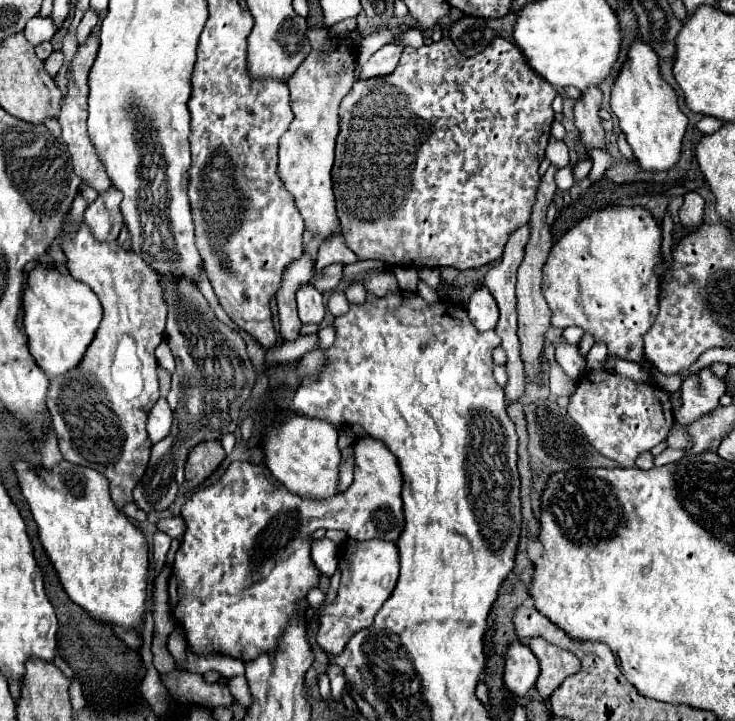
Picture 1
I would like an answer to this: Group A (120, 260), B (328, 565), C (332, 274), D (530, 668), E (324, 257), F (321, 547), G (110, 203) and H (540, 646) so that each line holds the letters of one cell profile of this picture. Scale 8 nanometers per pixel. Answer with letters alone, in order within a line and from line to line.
A
B F
C
D
E
G
H

